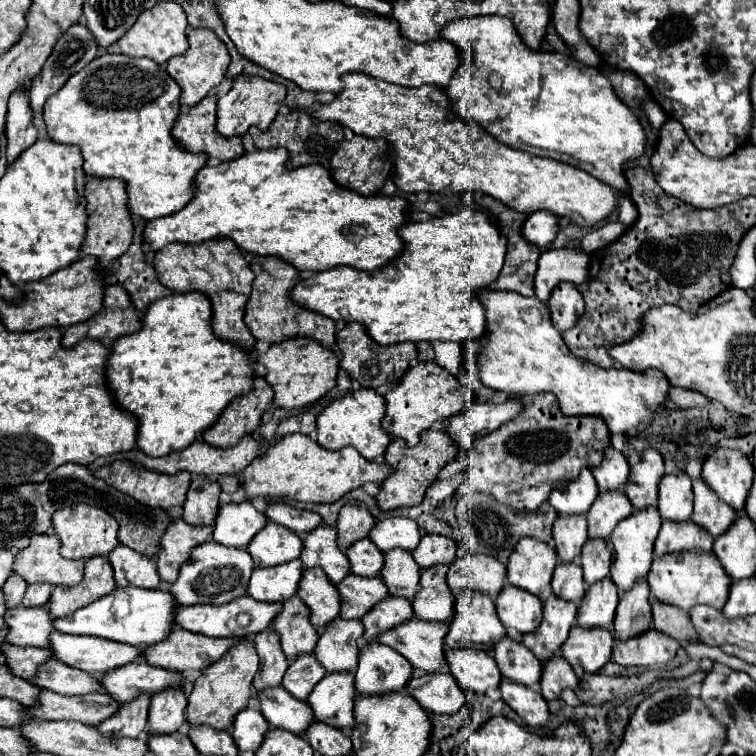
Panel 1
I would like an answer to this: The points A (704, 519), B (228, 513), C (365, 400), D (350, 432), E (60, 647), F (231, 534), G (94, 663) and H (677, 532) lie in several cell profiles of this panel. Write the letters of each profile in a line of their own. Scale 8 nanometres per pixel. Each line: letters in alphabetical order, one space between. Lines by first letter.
A
B F
C D
E G
H

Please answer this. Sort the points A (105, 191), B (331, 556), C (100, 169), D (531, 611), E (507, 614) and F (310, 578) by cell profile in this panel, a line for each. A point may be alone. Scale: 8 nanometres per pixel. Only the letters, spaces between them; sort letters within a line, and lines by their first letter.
A
B
C
D E
F

